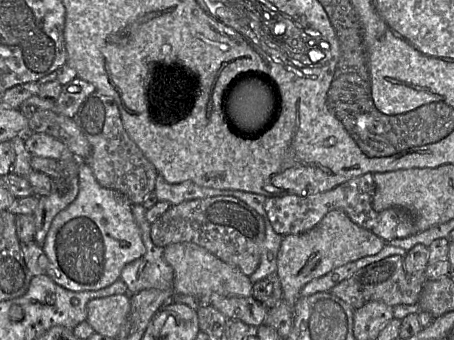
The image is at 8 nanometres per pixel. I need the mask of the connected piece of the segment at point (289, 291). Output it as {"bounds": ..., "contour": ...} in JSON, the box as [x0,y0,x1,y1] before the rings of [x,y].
{"bounds":[277,210,386,307],"contour":[[[342,210],[328,212],[320,223],[308,232],[282,237],[277,256],[277,274],[283,300],[291,307],[301,297],[301,291],[307,283],[339,266],[377,254],[386,243],[371,231],[353,223]]]}

